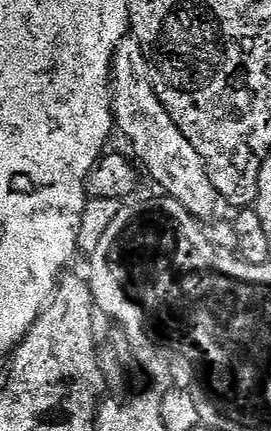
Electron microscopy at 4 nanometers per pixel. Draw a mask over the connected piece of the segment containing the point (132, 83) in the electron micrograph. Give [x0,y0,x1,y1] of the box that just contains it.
[111,38,219,217]

